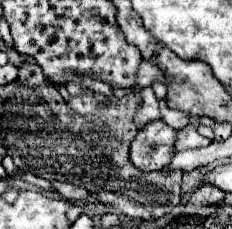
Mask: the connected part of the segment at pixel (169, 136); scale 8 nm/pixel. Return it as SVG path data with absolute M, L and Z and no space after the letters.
M163 119L149 123L137 133L130 147L130 159L141 171L161 171L173 157L177 131L167 127Z

